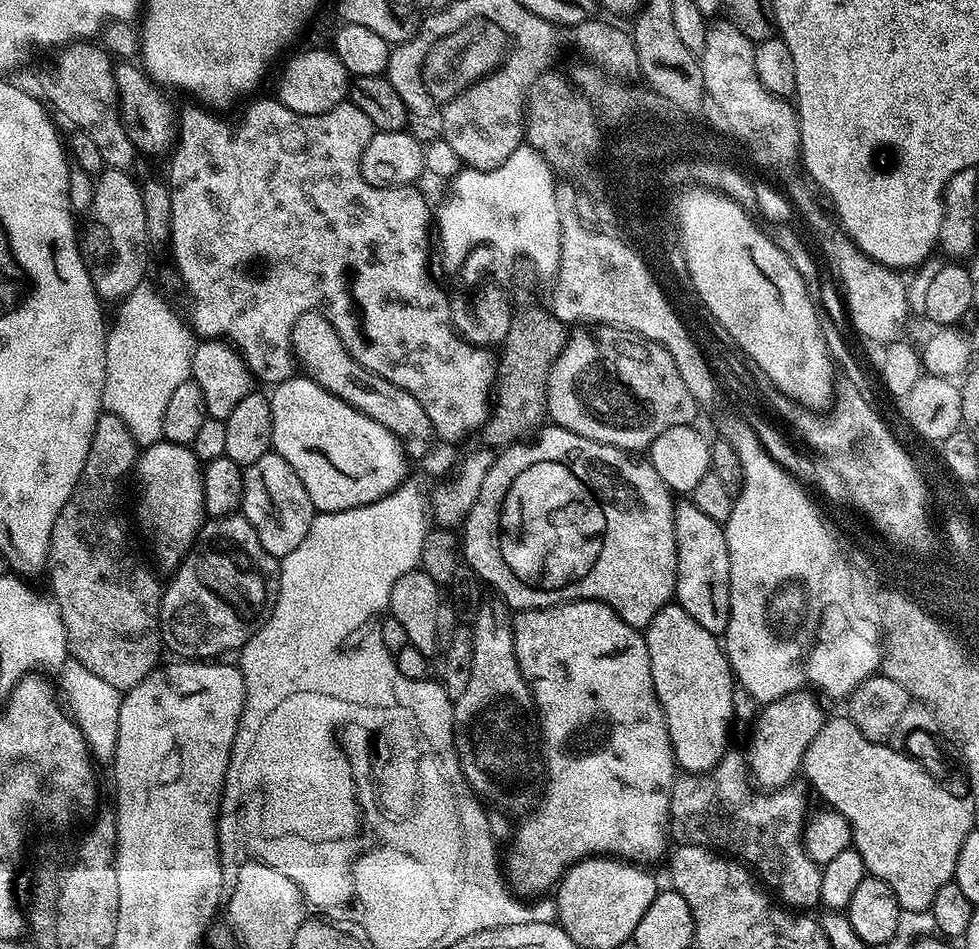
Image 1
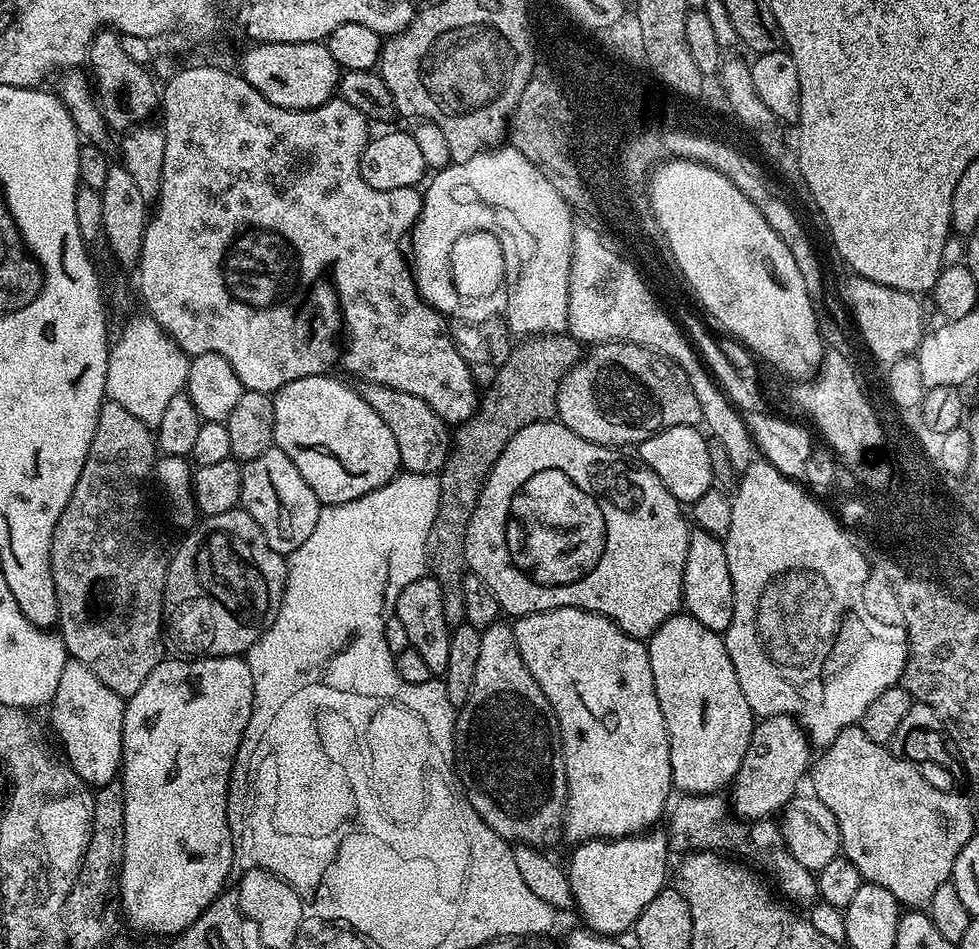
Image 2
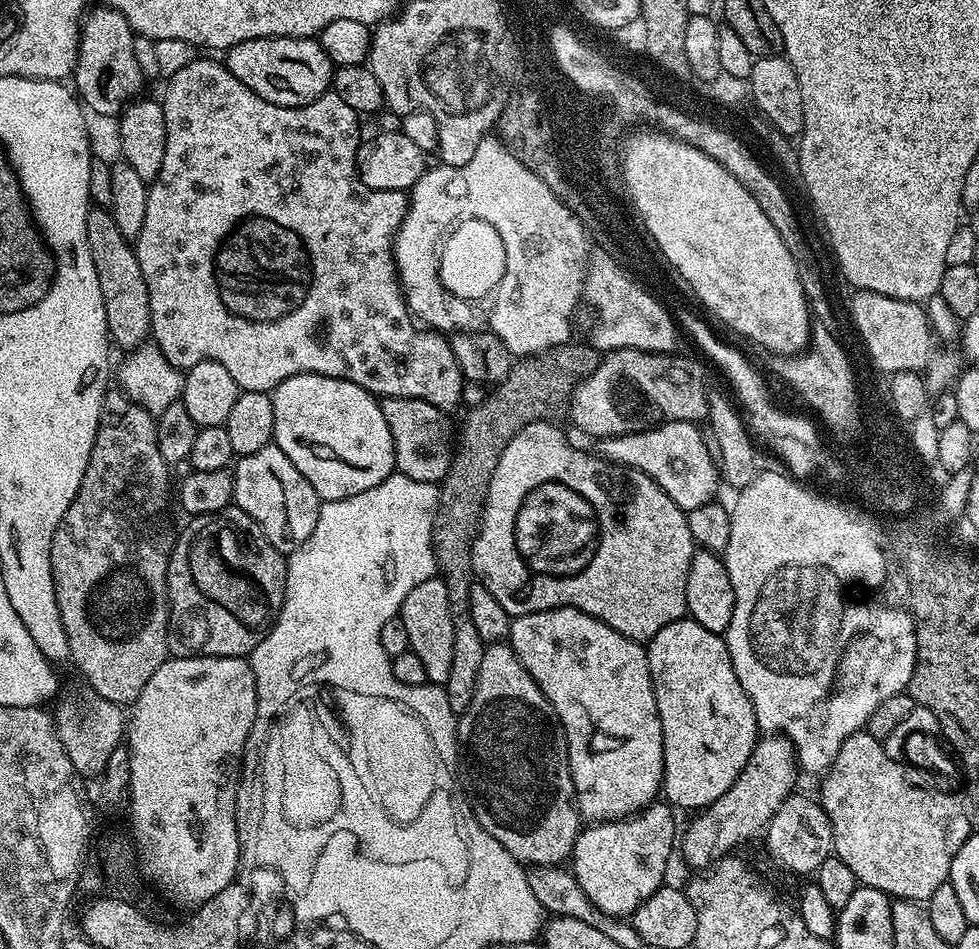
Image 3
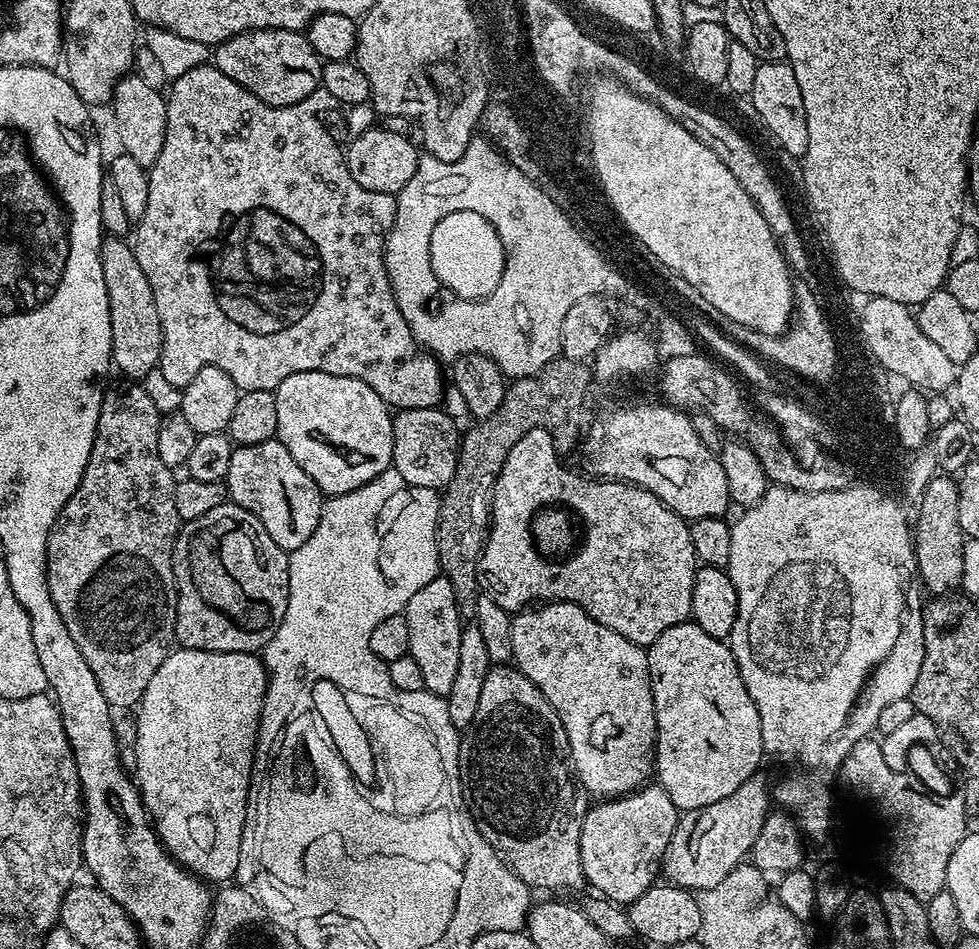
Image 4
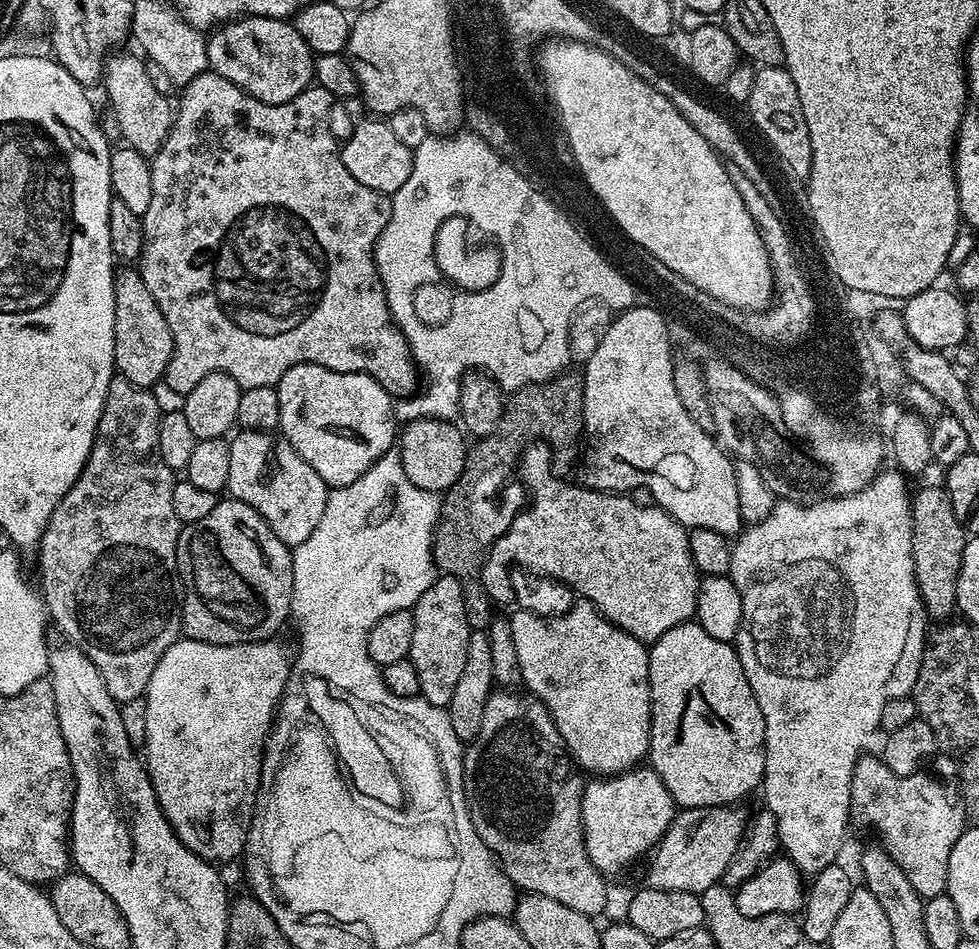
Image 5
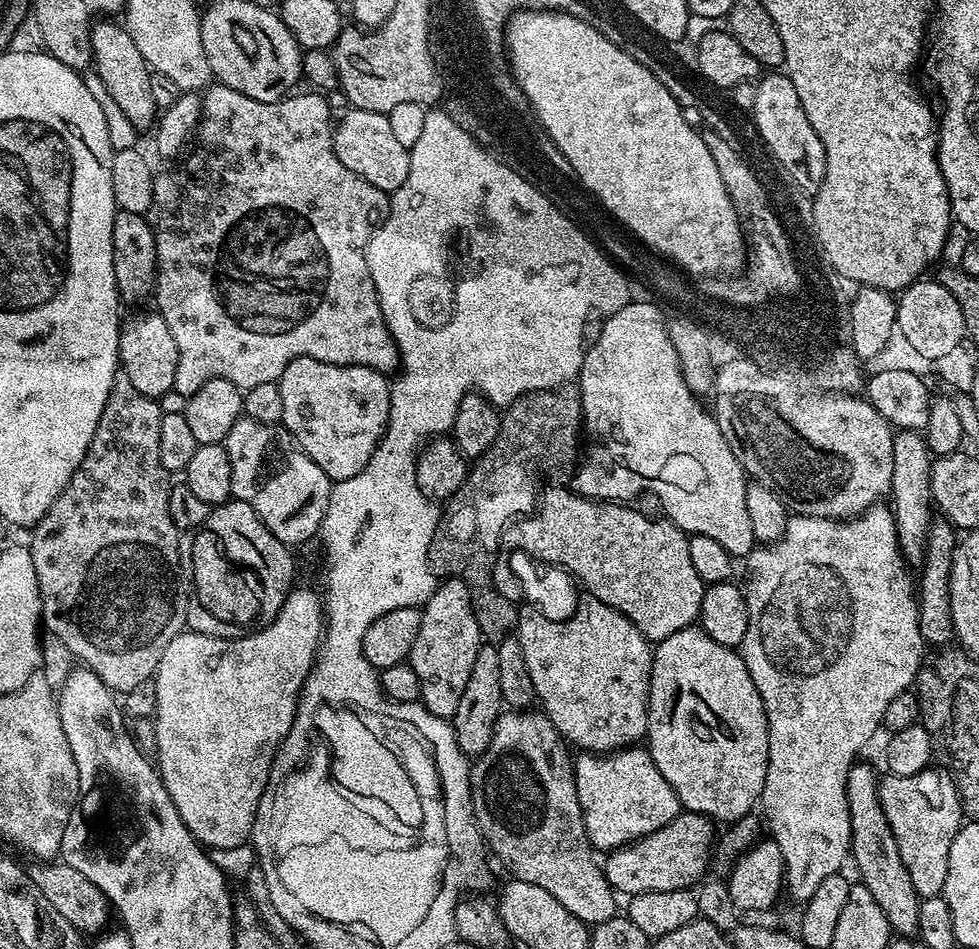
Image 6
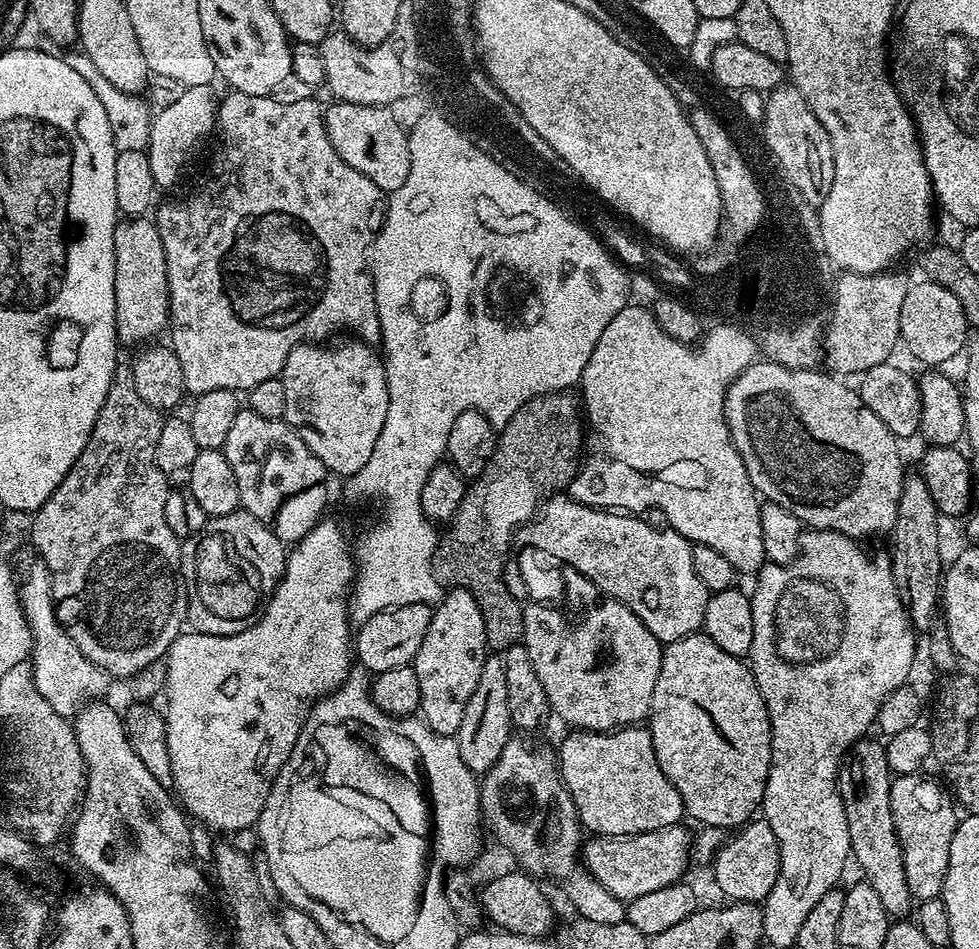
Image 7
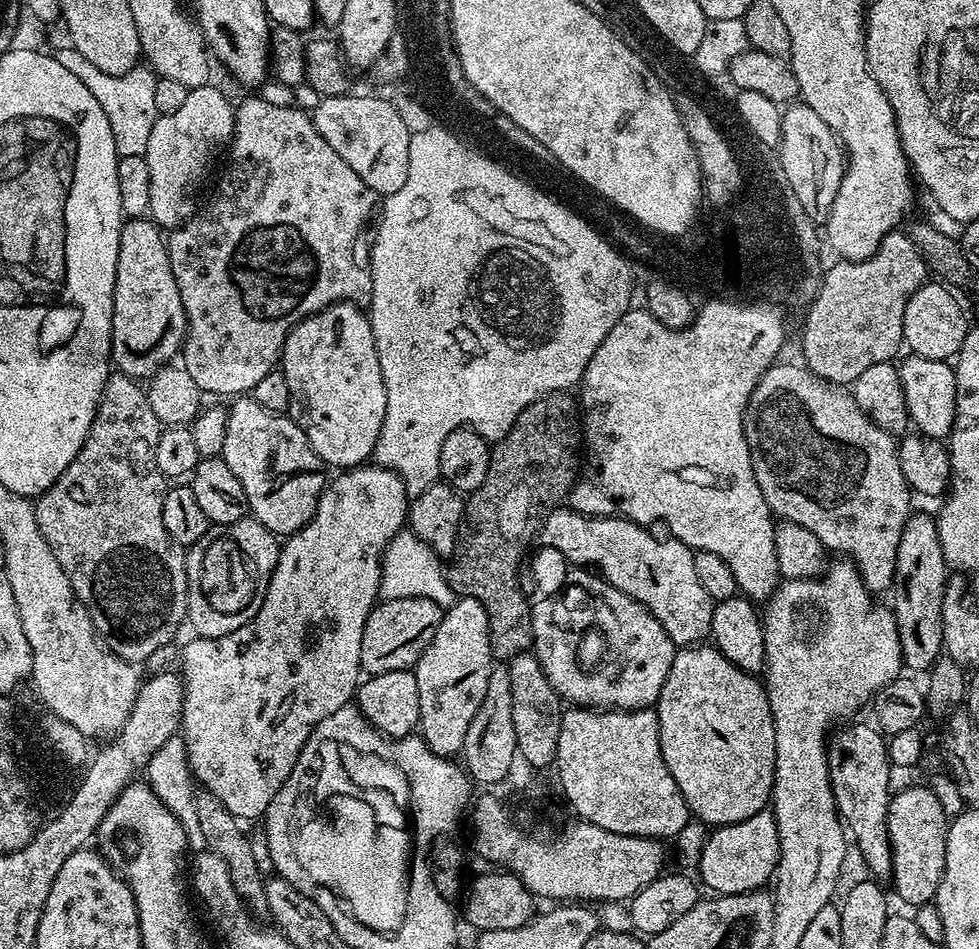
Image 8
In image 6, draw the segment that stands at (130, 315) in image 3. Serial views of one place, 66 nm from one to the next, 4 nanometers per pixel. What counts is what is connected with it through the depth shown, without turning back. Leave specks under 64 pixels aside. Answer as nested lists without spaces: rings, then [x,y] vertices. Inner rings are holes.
[[[149,310],[123,321],[119,336],[119,367],[140,394],[158,400],[173,389],[178,364],[178,346],[165,319]]]

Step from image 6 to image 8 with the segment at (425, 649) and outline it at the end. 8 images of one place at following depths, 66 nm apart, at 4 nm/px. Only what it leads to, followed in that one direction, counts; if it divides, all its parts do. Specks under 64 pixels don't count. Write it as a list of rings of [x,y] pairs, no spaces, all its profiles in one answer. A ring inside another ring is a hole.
[[[460,596],[444,609],[438,630],[434,630],[430,646],[422,650],[422,658],[418,658],[414,669],[420,707],[418,732],[431,752],[449,758],[463,753],[466,730],[470,730],[470,722],[474,722],[474,714],[478,714],[478,706],[482,706],[493,666],[486,610],[482,602]]]

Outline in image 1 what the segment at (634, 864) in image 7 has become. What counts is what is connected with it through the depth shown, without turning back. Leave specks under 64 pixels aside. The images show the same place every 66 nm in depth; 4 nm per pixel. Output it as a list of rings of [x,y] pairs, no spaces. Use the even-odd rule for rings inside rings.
[[[804,692],[792,693],[759,709],[760,717],[752,728],[752,741],[748,744],[746,768],[751,783],[755,787],[757,784],[764,788],[760,790],[779,790],[791,785],[792,779],[801,771],[804,756],[811,749],[814,738],[826,719],[826,714],[807,696],[809,695]]]

